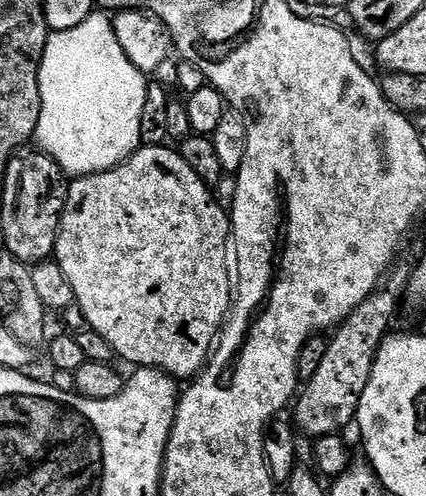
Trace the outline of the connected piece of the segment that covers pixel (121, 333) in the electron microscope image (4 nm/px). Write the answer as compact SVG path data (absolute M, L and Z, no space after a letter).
M139 146L133 154L126 157L121 164L117 164L114 168L109 168L106 172L91 172L85 176L79 176L73 182L74 185L70 188L70 193L66 196L66 209L62 212L62 221L56 224L56 235L54 238L54 255L53 259L58 261L60 270L64 270L64 278L70 283L70 291L72 293L73 303L82 311L82 319L91 328L104 343L110 348L115 348L120 355L126 360L131 360L131 365L147 366L150 368L160 368L164 372L169 372L171 377L179 378L178 376L189 377L191 374L197 373L199 369L205 365L208 359L208 353L212 348L212 341L215 339L216 333L219 331L220 325L226 318L227 311L230 307L230 297L232 295L232 264L228 259L228 245L230 239L230 217L227 209L222 208L214 201L215 193L206 187L206 184L198 175L196 170L192 170L192 166L188 166L188 162L184 162L181 151L170 148L146 148L147 146Z

